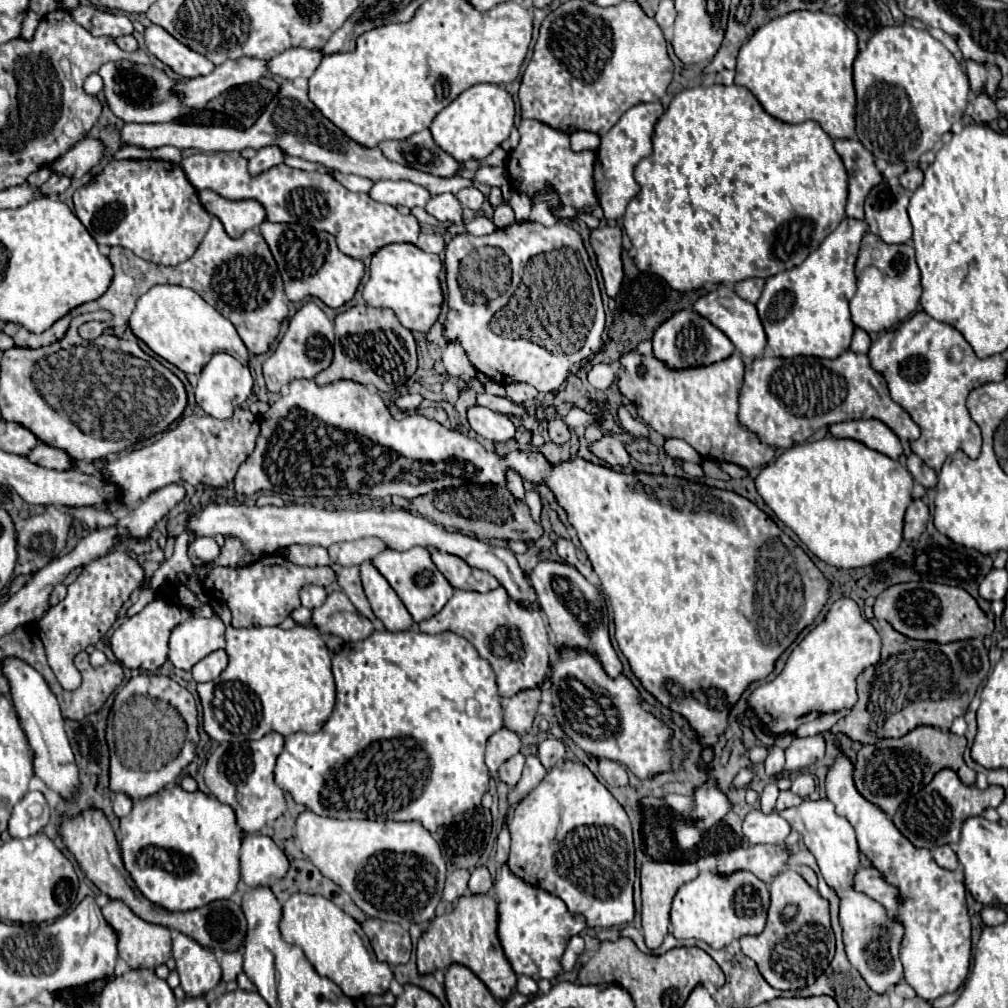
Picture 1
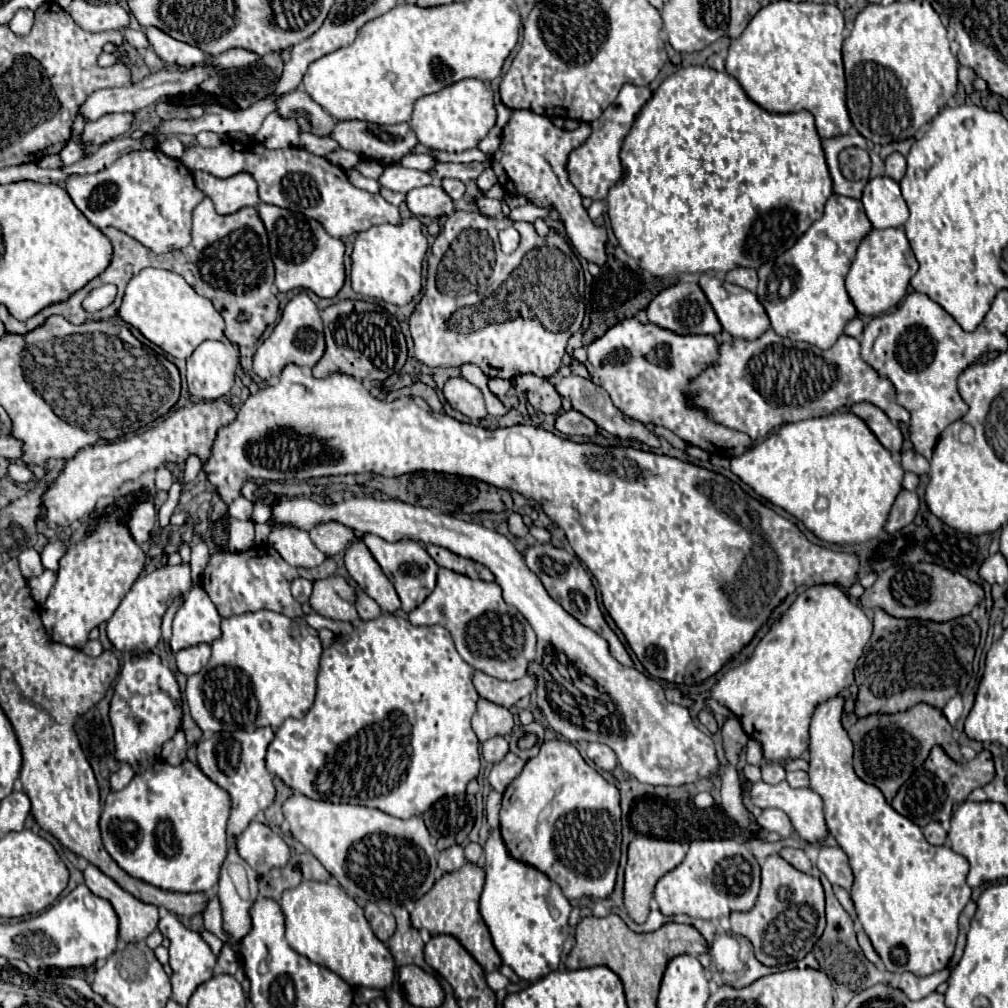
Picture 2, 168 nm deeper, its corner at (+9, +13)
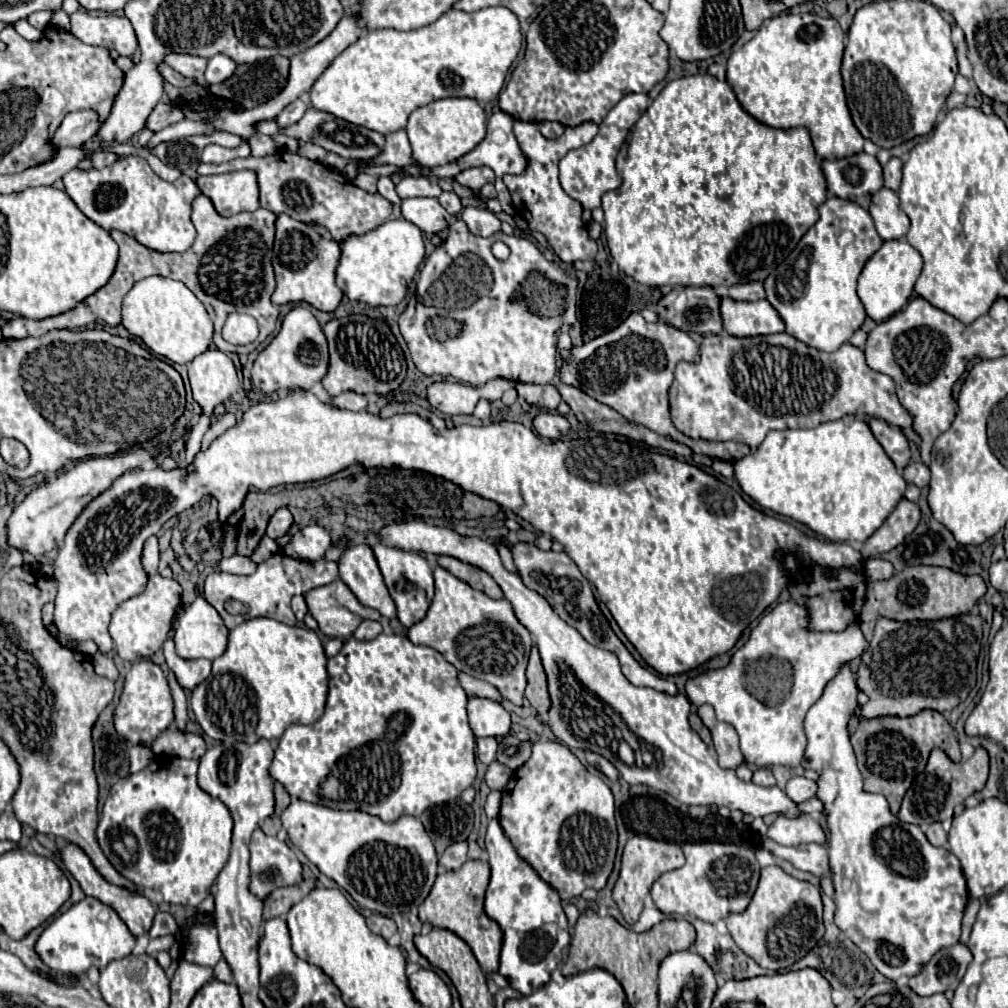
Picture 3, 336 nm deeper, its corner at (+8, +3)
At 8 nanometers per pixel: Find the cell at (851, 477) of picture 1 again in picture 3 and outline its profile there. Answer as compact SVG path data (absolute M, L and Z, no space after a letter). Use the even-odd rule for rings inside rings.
M840 418L812 430L772 430L756 452L734 464L740 488L762 508L802 522L832 542L866 542L904 496L906 482L864 420Z

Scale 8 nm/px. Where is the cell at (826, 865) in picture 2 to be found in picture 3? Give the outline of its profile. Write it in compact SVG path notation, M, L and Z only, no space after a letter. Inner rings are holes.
M774 844L772 854L792 862L798 870L810 872L816 878L832 876L830 862L828 862L828 850L822 844L800 844L800 846Z

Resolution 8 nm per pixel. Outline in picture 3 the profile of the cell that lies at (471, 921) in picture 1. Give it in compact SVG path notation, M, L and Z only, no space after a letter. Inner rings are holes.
M468 860L460 870L438 874L430 896L420 904L420 920L434 928L444 928L460 936L474 952L482 972L492 974L498 970L502 930L484 914L484 892L490 882L490 866L480 860Z

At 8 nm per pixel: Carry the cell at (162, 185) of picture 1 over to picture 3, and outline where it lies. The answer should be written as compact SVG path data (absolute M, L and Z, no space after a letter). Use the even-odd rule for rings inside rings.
M122 156L104 170L70 170L62 178L66 194L80 212L104 230L120 230L142 246L156 252L186 252L194 244L194 224L190 222L192 202L200 194L194 180L180 176L174 182L158 178L140 156Z

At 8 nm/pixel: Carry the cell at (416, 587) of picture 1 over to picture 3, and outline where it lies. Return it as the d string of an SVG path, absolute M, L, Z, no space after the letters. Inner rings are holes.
M376 544L374 548L374 556L378 560L380 572L384 576L384 582L390 590L392 600L396 602L398 608L398 620L410 628L412 624L420 622L434 598L434 576L432 576L432 568L428 564L428 560L418 554L418 552L404 552L404 550L392 550L384 544Z

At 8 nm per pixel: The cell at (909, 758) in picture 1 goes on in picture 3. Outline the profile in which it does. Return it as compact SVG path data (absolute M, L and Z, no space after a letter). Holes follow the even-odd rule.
M922 710L912 718L884 716L874 720L860 720L858 730L852 734L852 746L864 778L864 790L884 794L888 798L892 814L898 814L902 796L910 788L914 776L924 770L928 754L934 748L944 750L952 762L962 760L952 726L936 710Z

